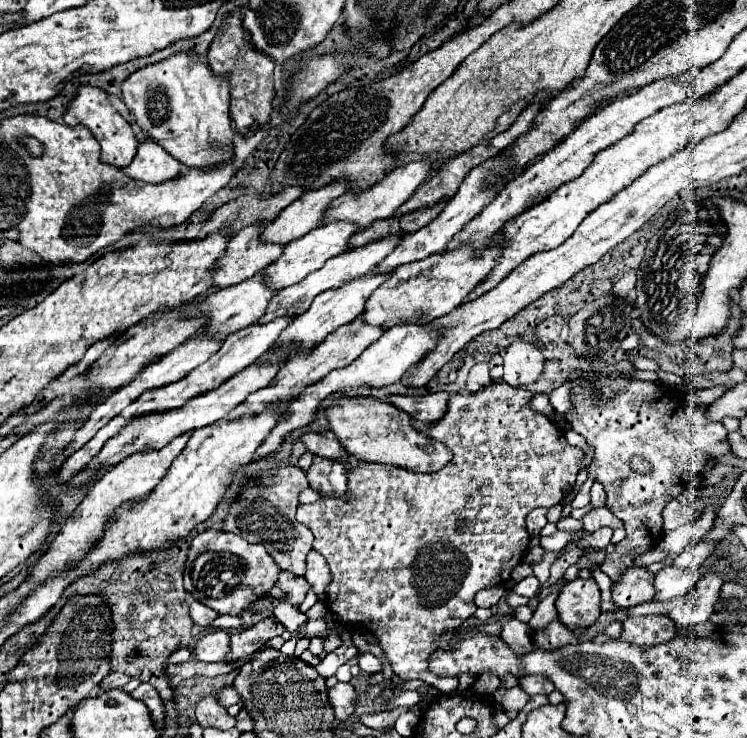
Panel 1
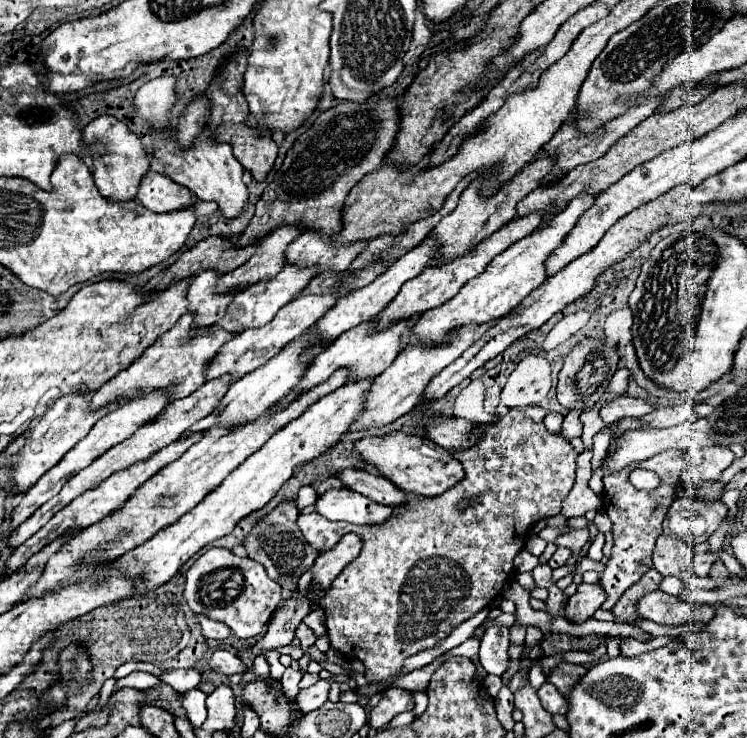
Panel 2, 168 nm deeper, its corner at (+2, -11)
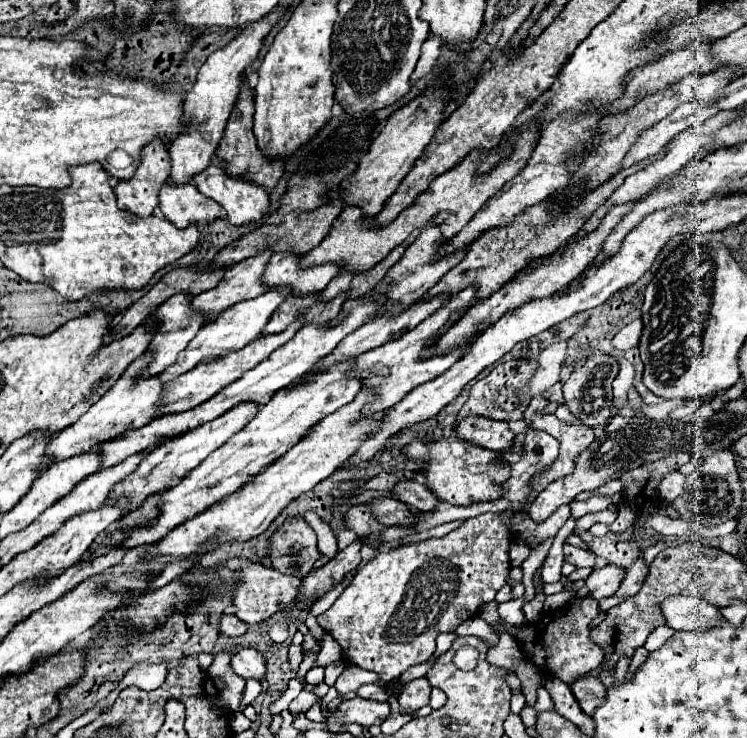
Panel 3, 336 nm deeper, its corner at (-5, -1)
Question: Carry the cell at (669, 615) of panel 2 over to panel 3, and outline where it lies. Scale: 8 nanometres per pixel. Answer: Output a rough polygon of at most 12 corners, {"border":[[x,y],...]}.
{"border":[[670,597],[662,603],[674,631],[720,627],[718,607],[698,597]]}

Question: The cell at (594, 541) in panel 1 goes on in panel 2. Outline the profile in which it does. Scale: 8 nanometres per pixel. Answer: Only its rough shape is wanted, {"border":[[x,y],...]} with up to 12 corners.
{"border":[[599,533],[591,543],[587,557],[601,561],[605,537]]}

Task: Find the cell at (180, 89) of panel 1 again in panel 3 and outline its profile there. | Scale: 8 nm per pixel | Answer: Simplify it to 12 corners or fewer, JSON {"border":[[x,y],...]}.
{"border":[[218,161],[194,177],[232,225],[256,223],[270,211],[260,185],[228,177]]}

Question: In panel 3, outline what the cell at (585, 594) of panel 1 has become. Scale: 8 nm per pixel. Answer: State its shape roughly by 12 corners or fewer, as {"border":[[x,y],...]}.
{"border":[[598,567],[586,579],[596,601],[618,591],[624,567]]}

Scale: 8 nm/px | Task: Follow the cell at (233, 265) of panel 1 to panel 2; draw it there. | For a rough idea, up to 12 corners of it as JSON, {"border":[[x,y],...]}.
{"border":[[201,271],[187,291],[199,323],[217,323],[237,291],[215,293],[217,271]]}

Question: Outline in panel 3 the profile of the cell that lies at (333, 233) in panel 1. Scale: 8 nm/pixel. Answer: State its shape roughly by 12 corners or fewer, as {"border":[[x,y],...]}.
{"border":[[286,287],[240,301],[160,373],[168,381],[260,337]]}

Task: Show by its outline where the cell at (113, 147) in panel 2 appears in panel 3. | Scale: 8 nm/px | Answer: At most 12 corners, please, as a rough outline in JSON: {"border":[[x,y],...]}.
{"border":[[160,141],[146,145],[130,181],[116,187],[118,207],[154,215],[170,179],[170,157]]}

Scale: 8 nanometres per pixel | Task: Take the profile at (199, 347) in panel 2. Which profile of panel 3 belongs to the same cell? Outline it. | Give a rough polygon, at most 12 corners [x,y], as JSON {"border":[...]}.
{"border":[[138,357],[78,423],[46,445],[46,465],[150,423],[164,385]]}

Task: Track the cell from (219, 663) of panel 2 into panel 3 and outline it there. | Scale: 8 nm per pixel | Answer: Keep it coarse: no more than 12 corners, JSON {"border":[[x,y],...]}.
{"border":[[256,649],[232,657],[236,675],[262,681],[266,659]]}

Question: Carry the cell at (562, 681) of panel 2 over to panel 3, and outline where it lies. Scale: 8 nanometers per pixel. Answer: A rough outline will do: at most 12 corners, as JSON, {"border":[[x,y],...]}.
{"border":[[586,675],[570,685],[580,709],[592,717],[604,703],[606,689]]}

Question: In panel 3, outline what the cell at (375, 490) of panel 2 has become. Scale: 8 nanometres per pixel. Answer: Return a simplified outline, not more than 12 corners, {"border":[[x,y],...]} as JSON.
{"border":[[402,481],[394,493],[420,511],[434,511],[438,497],[422,483]]}

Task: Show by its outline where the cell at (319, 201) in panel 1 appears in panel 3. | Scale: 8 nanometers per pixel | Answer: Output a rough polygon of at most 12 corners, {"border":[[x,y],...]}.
{"border":[[270,251],[224,271],[222,281],[192,299],[206,321],[238,301],[266,293]]}

